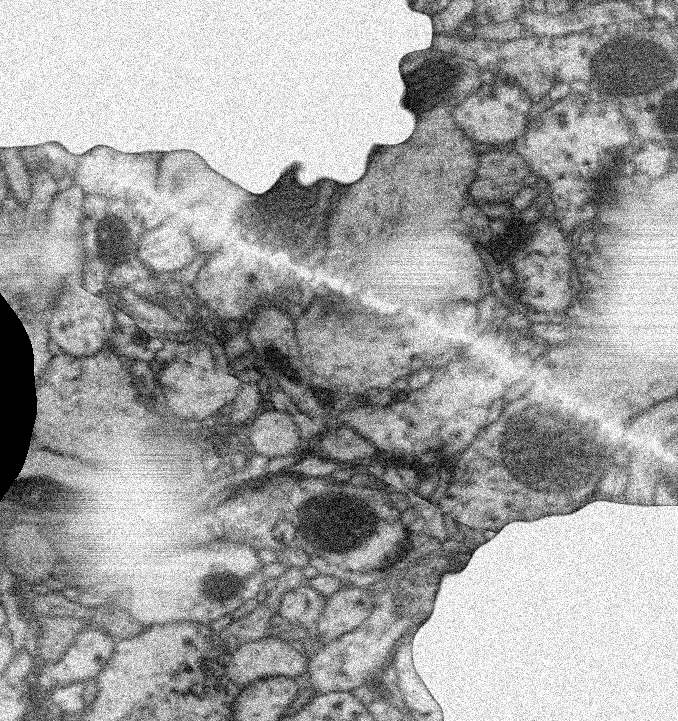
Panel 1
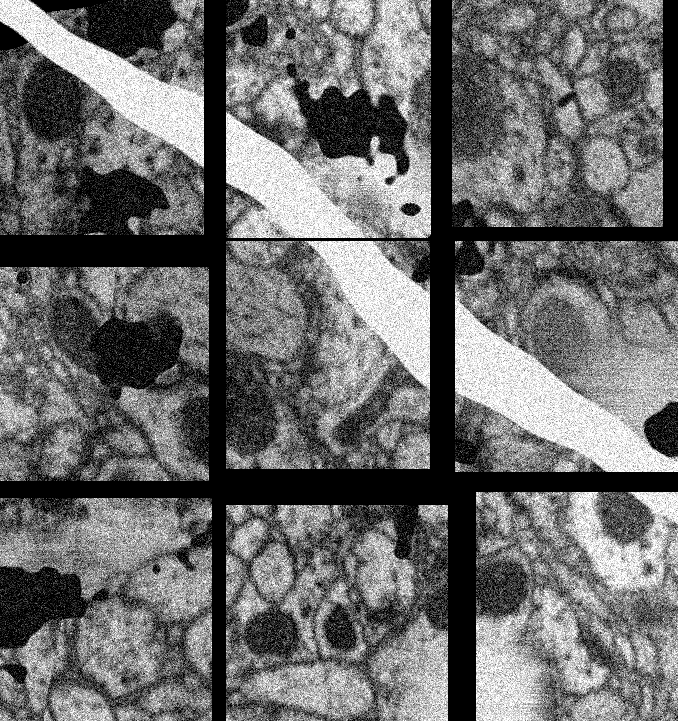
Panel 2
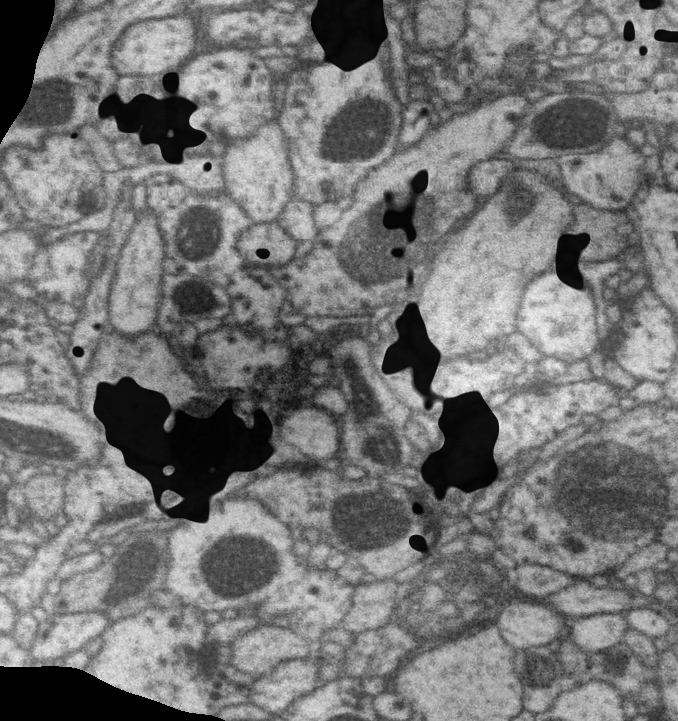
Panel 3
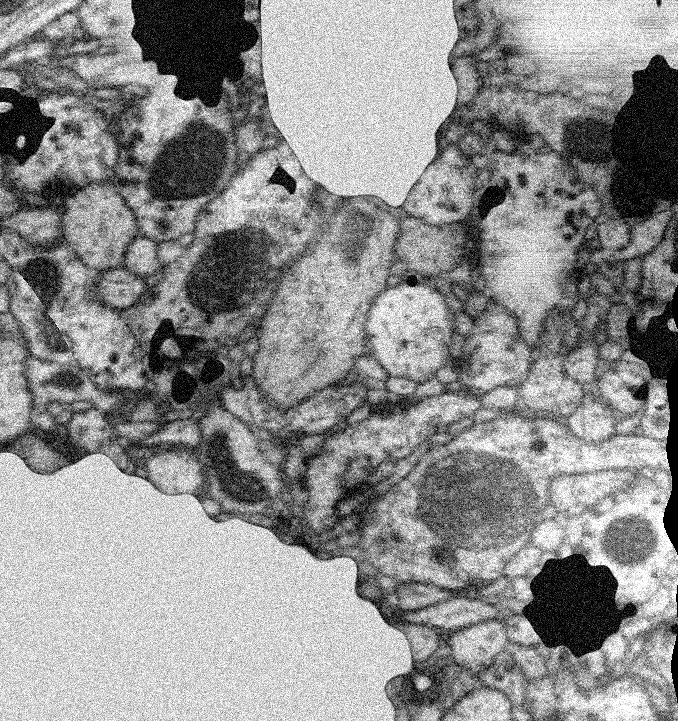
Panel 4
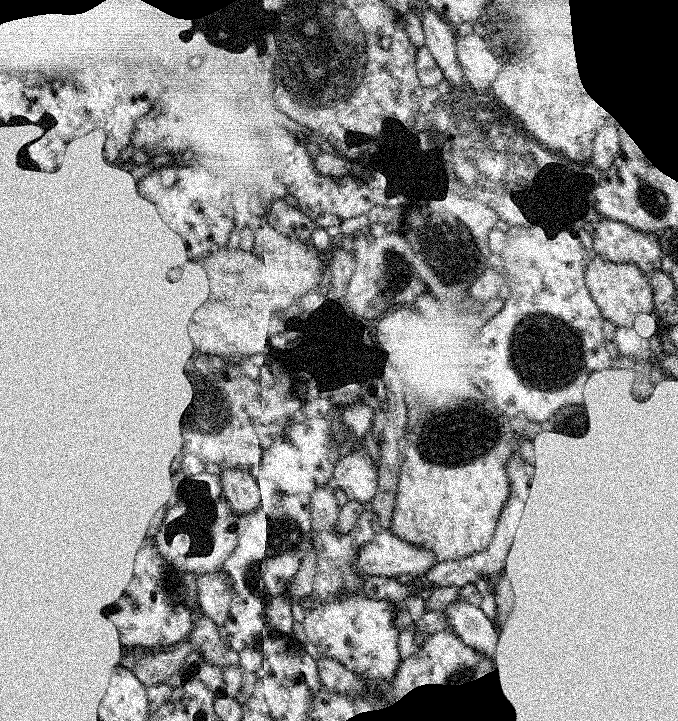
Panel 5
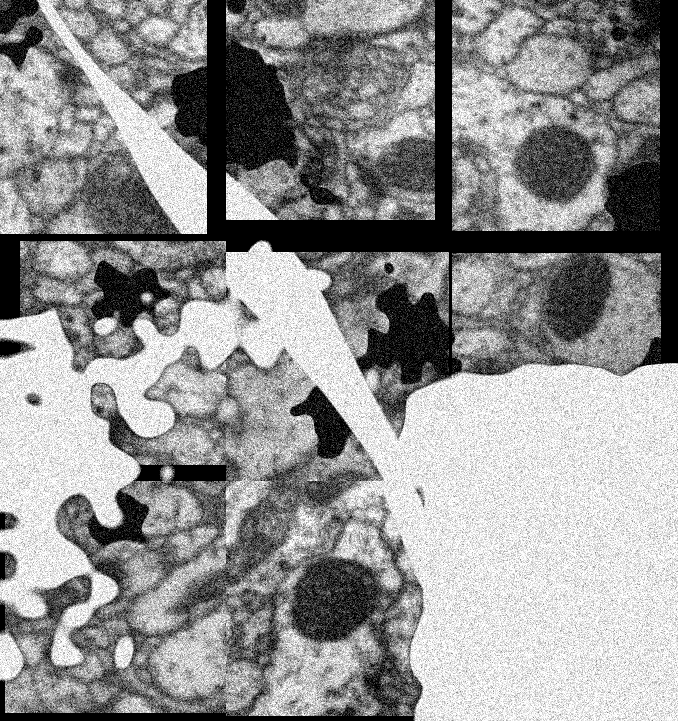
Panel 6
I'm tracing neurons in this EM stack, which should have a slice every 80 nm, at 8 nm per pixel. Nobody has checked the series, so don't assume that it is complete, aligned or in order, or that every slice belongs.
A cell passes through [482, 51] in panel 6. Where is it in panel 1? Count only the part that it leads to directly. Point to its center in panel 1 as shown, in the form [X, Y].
[261, 705]

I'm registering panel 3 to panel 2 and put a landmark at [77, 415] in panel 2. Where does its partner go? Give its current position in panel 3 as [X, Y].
[477, 104]

